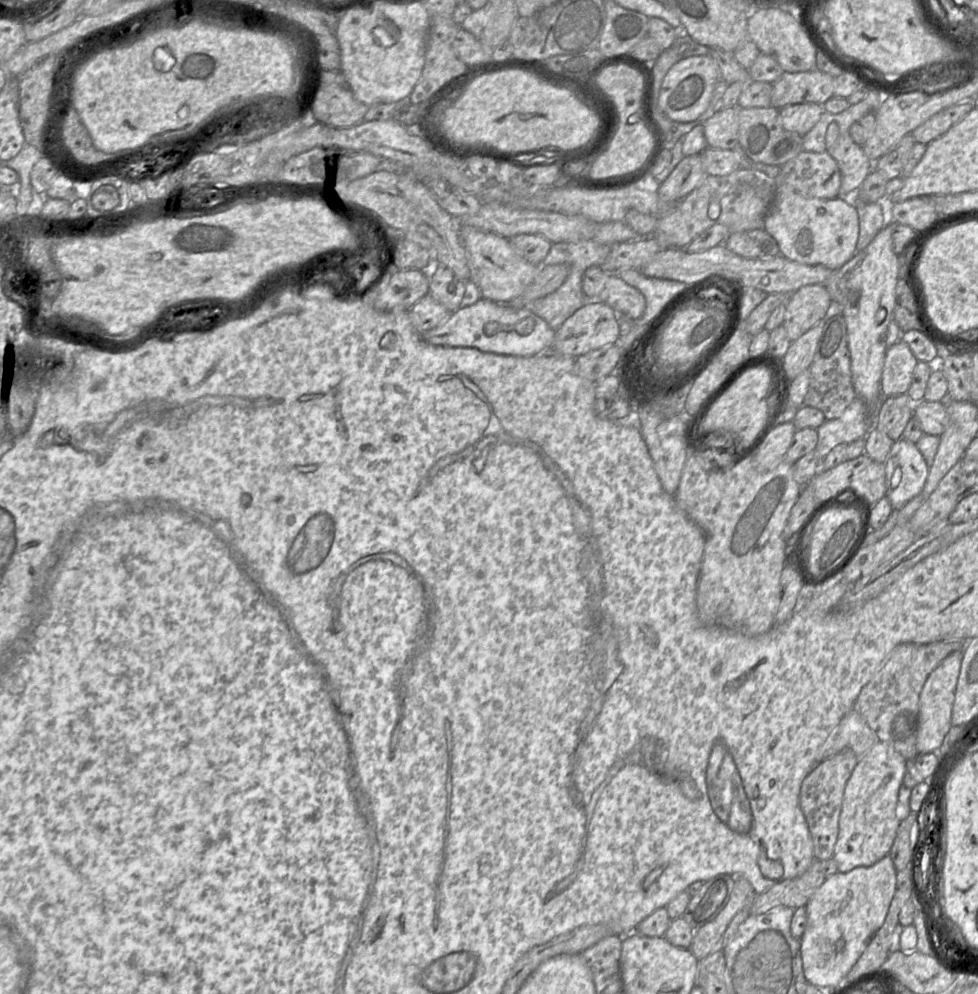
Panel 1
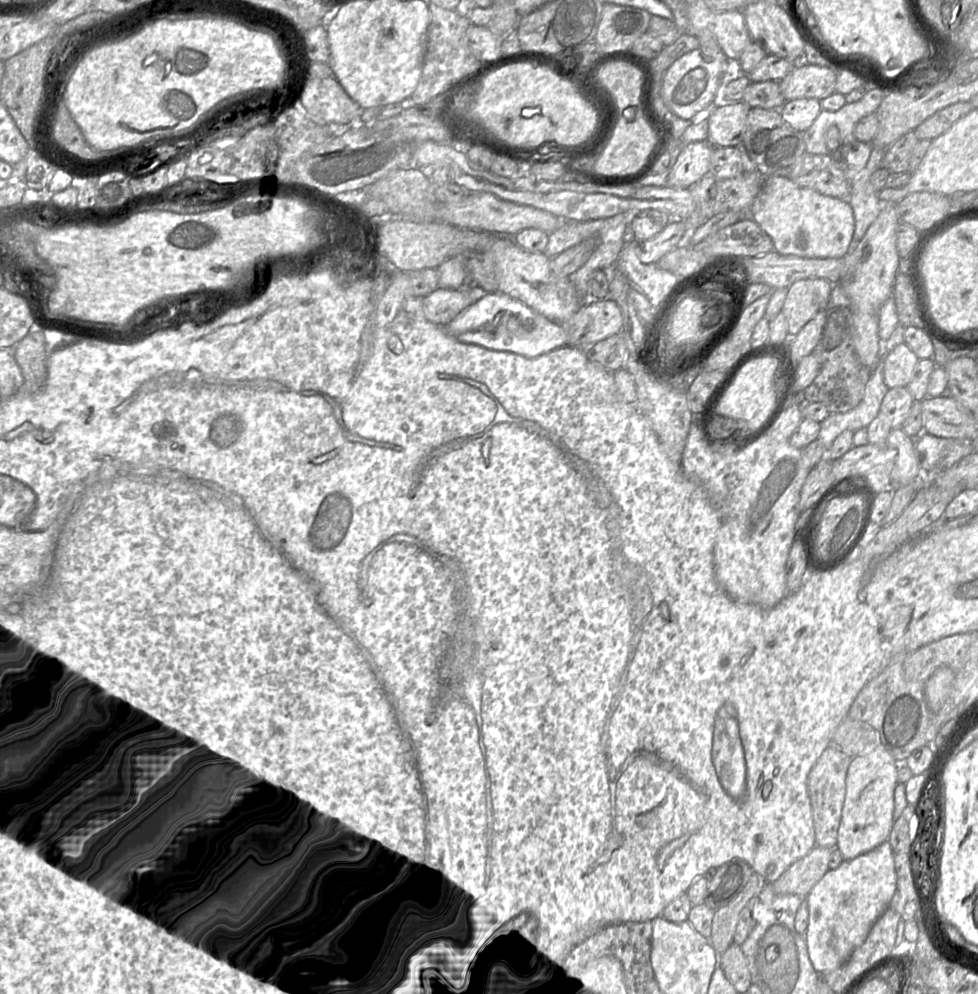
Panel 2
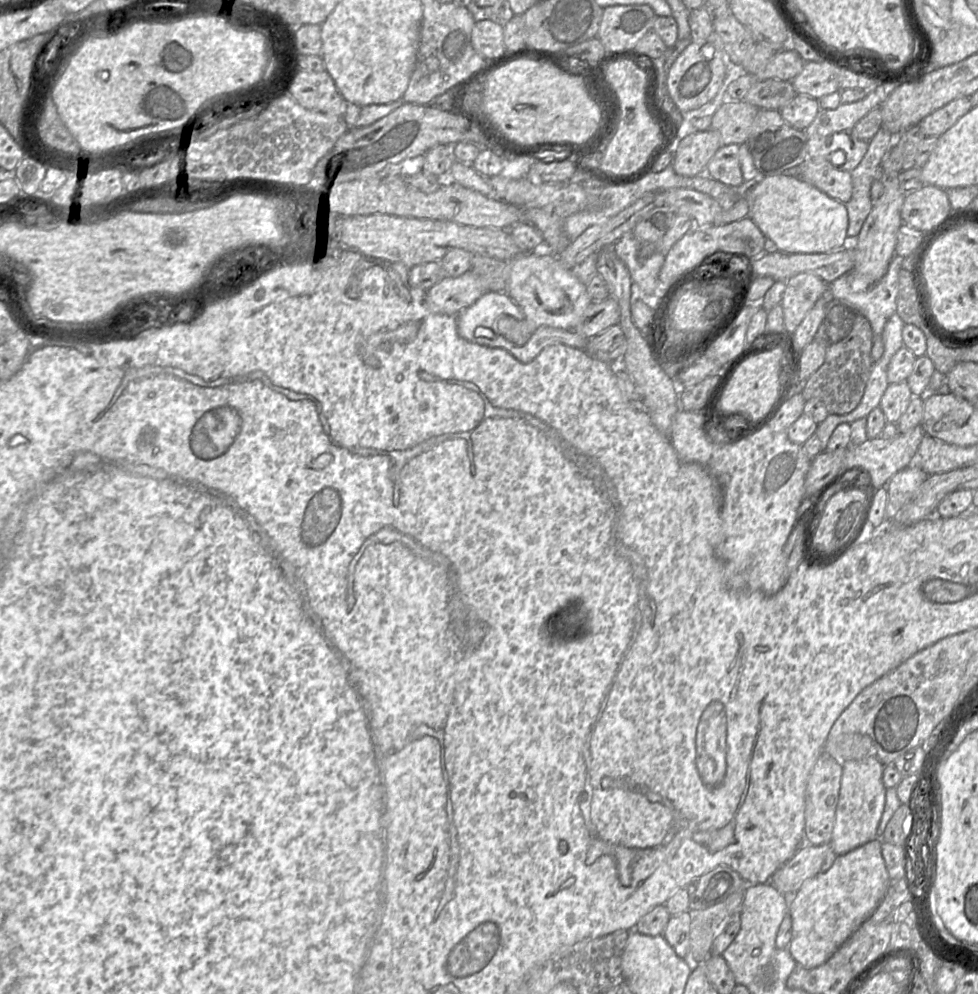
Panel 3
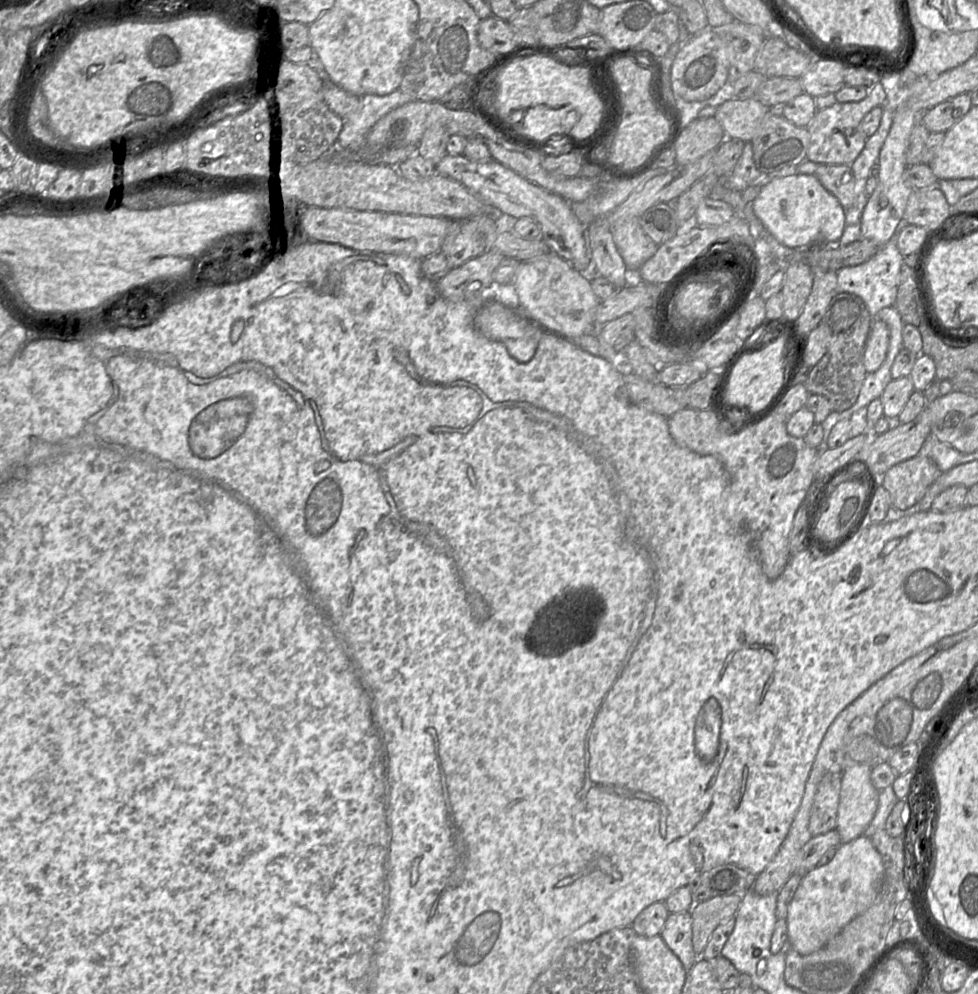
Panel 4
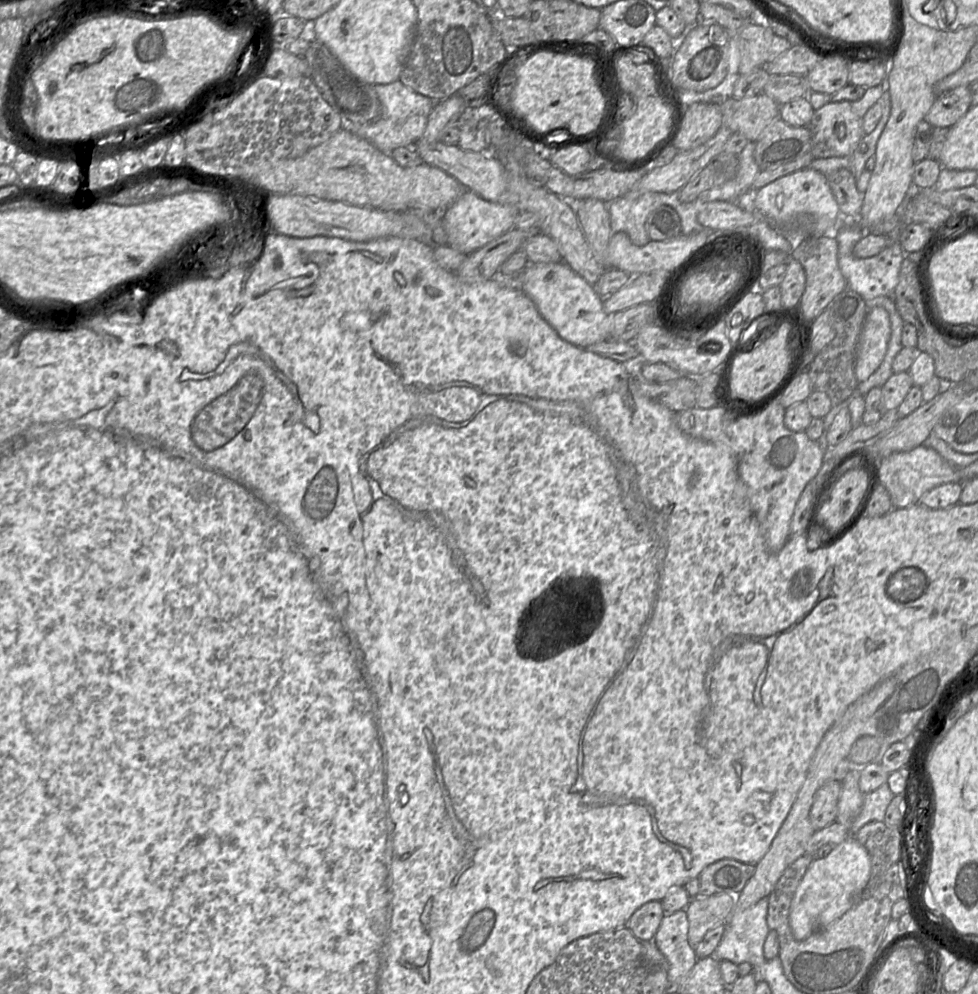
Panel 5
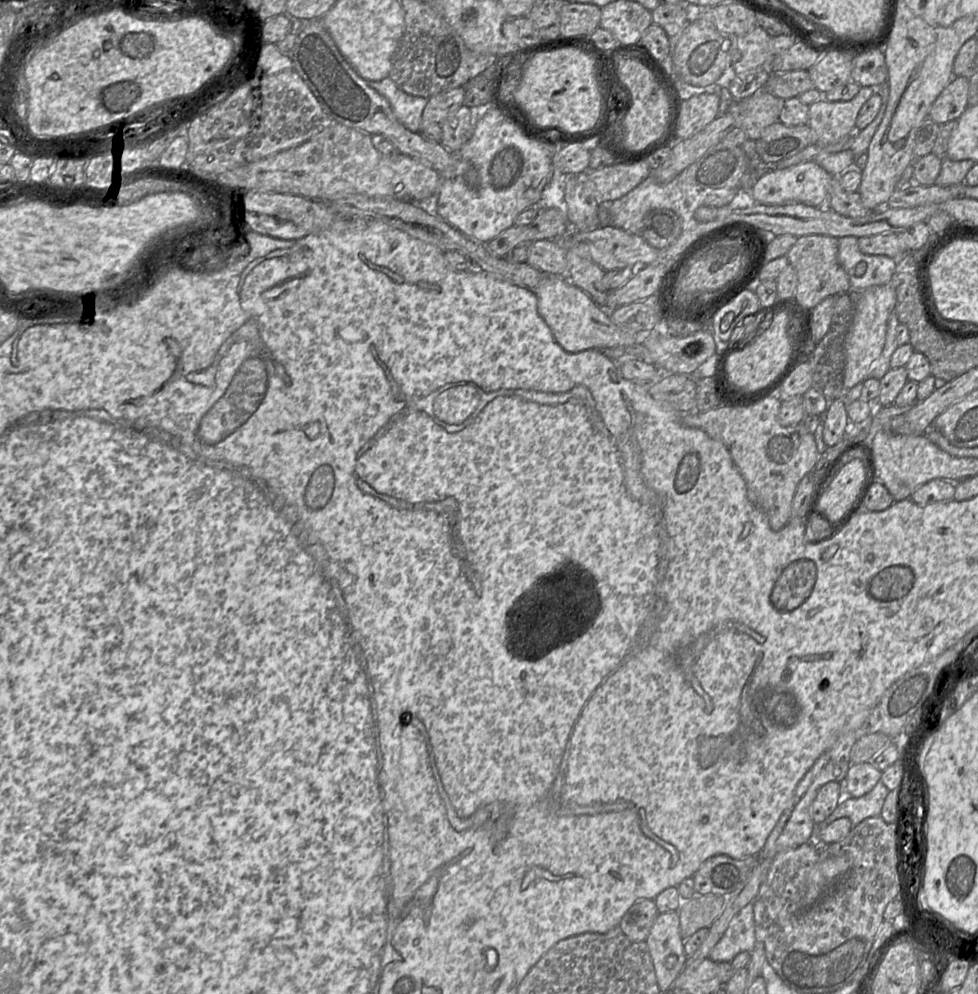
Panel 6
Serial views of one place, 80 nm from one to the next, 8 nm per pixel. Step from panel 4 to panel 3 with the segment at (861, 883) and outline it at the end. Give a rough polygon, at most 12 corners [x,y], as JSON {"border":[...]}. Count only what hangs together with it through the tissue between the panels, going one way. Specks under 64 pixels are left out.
{"border":[[876,838],[802,883],[787,948],[822,965],[889,884]]}

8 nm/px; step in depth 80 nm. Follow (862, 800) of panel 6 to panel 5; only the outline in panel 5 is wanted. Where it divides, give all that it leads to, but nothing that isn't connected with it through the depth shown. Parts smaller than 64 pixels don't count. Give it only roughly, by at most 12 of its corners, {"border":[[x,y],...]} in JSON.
{"border":[[887,783],[864,795],[850,835],[865,824],[884,821],[893,799]]}

